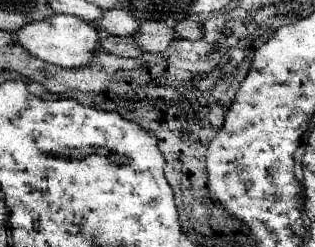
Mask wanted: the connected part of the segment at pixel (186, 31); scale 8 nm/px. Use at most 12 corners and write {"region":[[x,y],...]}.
{"region":[[184,19],[174,25],[180,39],[200,39],[202,23]]}

